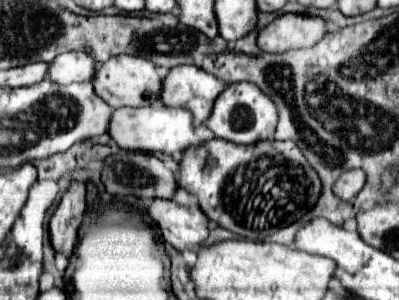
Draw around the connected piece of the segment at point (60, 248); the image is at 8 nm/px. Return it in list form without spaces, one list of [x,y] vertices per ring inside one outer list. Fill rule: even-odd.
[[[72,183],[50,219],[50,245],[56,253],[70,259],[78,239],[78,227],[86,209],[86,185]]]

